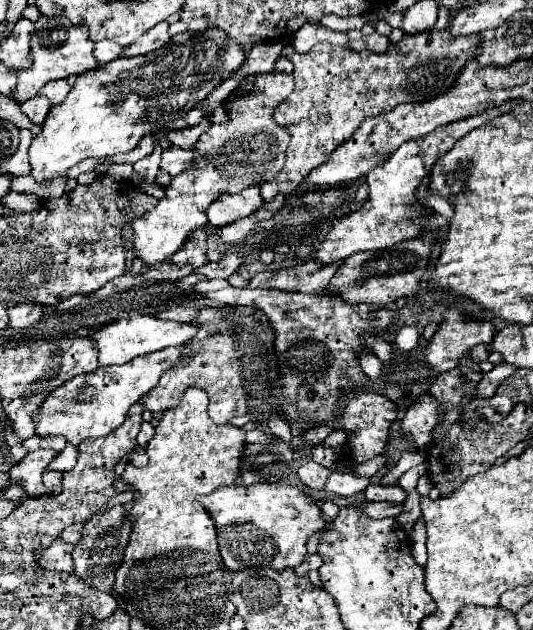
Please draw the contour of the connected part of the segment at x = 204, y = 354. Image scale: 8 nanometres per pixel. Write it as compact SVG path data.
M202 311L200 317L194 321L196 325L200 325L198 335L184 343L186 345L186 359L184 365L172 367L161 376L158 384L154 389L150 390L142 399L142 403L146 410L150 412L164 412L174 405L180 403L186 387L194 385L200 387L208 393L210 397L210 407L208 407L208 415L214 423L222 425L228 423L230 419L238 417L238 415L246 415L246 397L244 397L244 389L242 389L242 377L240 377L240 363L238 363L238 355L236 355L236 345L230 339L230 329L226 325L226 321L222 317L226 317L226 313L232 311Z

